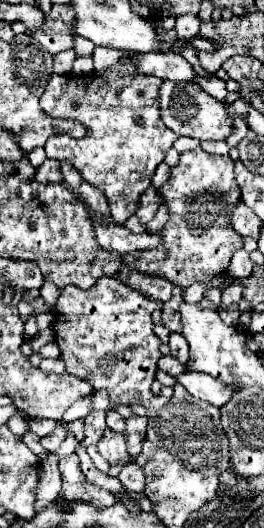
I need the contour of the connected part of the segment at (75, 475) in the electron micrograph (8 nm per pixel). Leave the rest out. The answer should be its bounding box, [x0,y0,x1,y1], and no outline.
[59,454,117,506]

